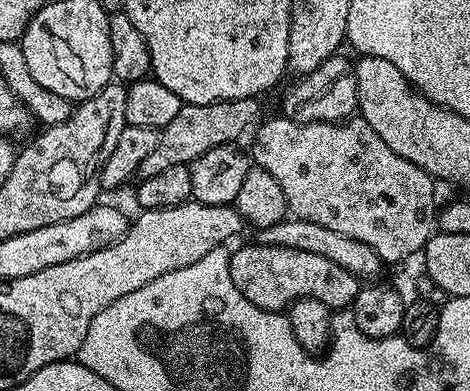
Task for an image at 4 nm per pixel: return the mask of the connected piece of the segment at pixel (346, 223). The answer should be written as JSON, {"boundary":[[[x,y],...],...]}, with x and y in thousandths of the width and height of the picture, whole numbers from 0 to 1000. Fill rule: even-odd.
{"boundary":[[[598,294],[562,309],[538,332],[536,412],[547,430],[570,437],[596,478],[604,478],[609,529],[623,552],[723,591],[723,601],[740,601],[740,611],[783,621],[783,632],[802,642],[821,673],[864,668],[879,647],[896,650],[904,639],[928,586],[926,465],[915,445],[885,427],[885,417],[868,417],[860,396],[843,396],[843,386],[834,386],[834,376],[826,376],[826,366],[817,366],[817,355],[809,355],[779,309],[738,304],[630,315]]]}

